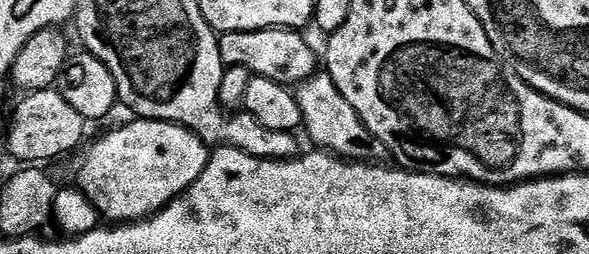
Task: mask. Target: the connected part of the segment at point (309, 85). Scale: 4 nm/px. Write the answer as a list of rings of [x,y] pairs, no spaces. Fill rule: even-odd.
[[[316,72],[311,78],[298,83],[294,87],[297,104],[301,104],[303,117],[302,129],[316,142],[316,147],[330,152],[344,160],[379,160],[382,154],[388,153],[387,145],[357,116],[353,104],[341,96],[341,88],[333,84],[333,80],[325,72]]]

